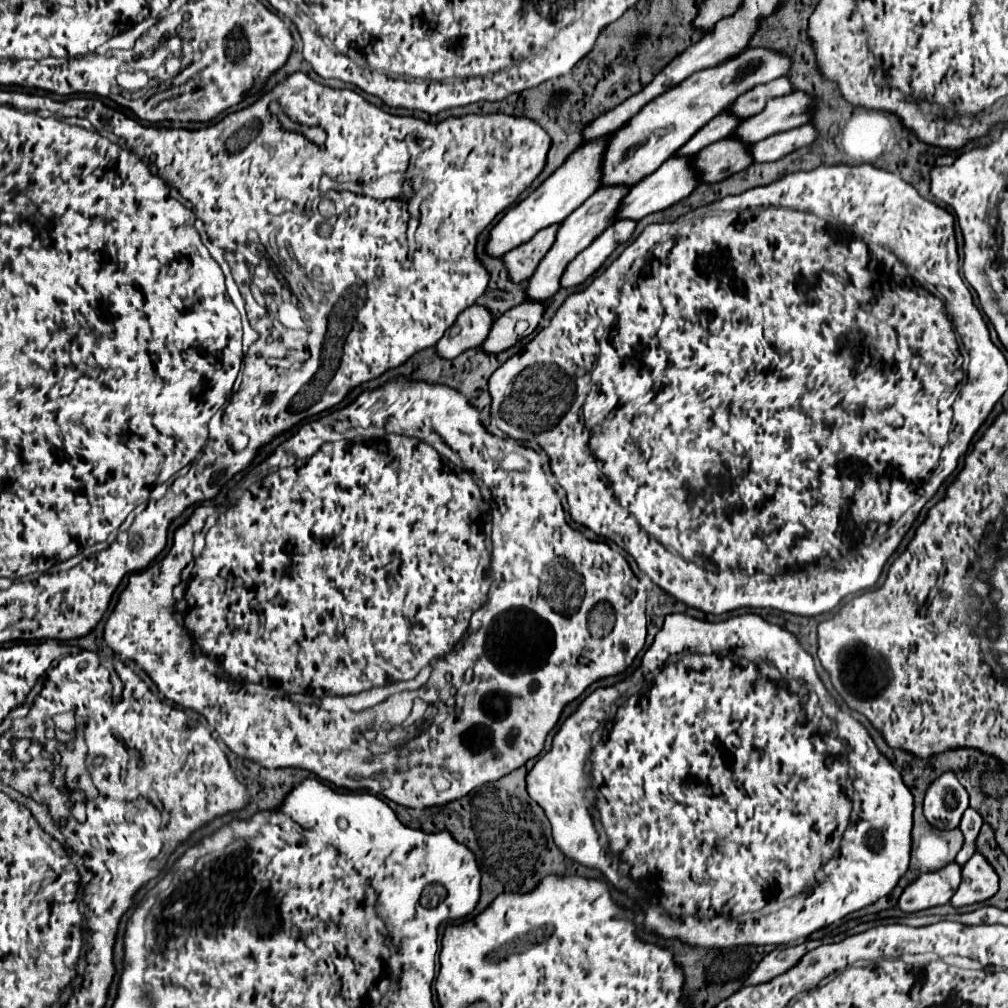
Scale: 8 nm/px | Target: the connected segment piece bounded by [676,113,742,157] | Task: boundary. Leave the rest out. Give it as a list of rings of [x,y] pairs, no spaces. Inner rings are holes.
[[[726,113],[716,115],[716,119],[706,123],[700,131],[696,131],[696,135],[692,135],[692,139],[688,139],[688,143],[684,143],[684,147],[680,147],[676,157],[692,157],[698,151],[702,151],[704,147],[708,147],[710,143],[716,143],[724,137],[730,137],[740,121],[742,119],[738,119],[734,115],[726,115]]]

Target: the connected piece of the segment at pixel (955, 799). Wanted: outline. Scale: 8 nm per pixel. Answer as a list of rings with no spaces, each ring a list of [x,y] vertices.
[[[944,773],[924,797],[924,817],[936,829],[956,829],[962,813],[968,809],[968,793],[956,775]]]

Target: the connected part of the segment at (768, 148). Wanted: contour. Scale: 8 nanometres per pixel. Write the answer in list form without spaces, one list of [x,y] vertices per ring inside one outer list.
[[[800,125],[776,135],[770,135],[768,139],[762,139],[760,143],[750,145],[750,153],[754,163],[770,163],[770,161],[778,161],[782,157],[786,157],[788,153],[796,151],[798,147],[810,145],[816,139],[818,131],[812,125]]]

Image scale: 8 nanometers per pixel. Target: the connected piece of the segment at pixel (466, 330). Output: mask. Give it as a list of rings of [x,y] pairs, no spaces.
[[[472,305],[464,309],[454,325],[436,343],[436,351],[444,359],[454,359],[460,353],[480,347],[492,327],[492,315],[488,309]]]

